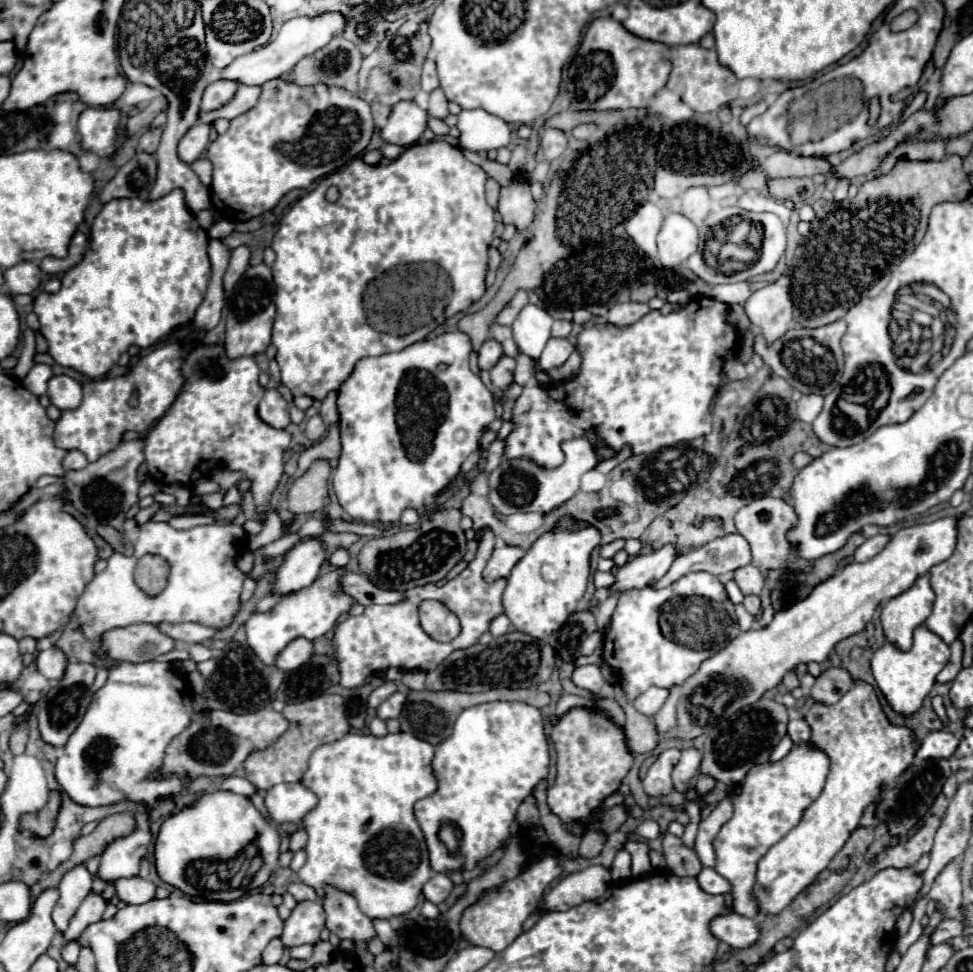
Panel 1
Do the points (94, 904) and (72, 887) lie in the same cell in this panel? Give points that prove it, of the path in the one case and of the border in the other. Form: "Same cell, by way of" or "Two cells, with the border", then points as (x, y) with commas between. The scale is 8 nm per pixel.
Two cells, with the border (63, 933), (68, 928), (69, 922), (73, 919), (81, 902), (92, 892)

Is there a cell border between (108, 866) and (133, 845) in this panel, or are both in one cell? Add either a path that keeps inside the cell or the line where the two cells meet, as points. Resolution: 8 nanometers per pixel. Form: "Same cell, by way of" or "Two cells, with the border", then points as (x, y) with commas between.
Same cell, by way of (122, 856)

